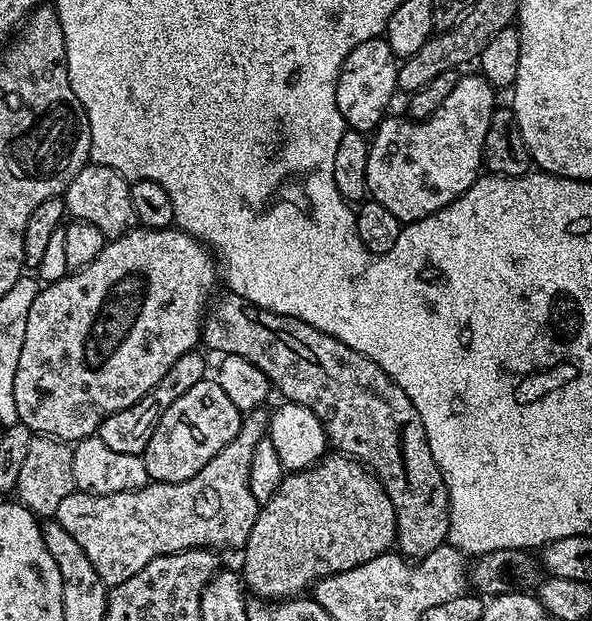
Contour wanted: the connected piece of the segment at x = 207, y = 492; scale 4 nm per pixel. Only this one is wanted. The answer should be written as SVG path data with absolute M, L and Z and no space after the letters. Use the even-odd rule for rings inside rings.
M262 407L249 410L242 418L240 431L236 431L236 439L232 439L232 443L225 445L212 460L200 467L200 471L196 471L192 479L184 479L180 483L155 481L136 491L124 491L116 495L75 491L68 495L68 499L60 502L56 520L60 527L64 527L64 531L68 531L68 535L72 535L72 539L76 539L76 543L80 543L80 547L84 547L84 555L88 555L92 567L96 567L96 575L100 575L100 579L108 587L124 583L124 579L132 579L132 575L148 567L152 559L169 553L207 547L215 550L241 550L252 531L252 523L256 523L260 508L258 500L252 495L250 464L252 455L256 452L256 443L260 443L260 439L267 436L267 433L267 410Z

